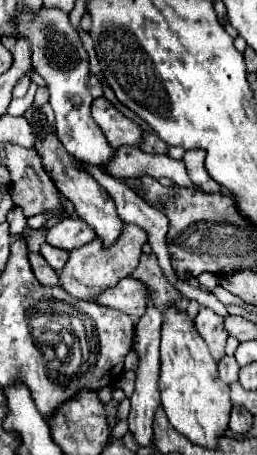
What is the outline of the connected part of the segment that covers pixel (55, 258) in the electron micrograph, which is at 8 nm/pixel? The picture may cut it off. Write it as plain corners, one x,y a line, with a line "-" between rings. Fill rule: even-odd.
42,244
40,246
40,254
42,254
42,258
58,272
58,270
62,270
62,266
66,264
66,260
68,260
68,254
64,252
64,250
60,250
60,248
54,248
54,246
50,246
50,244

